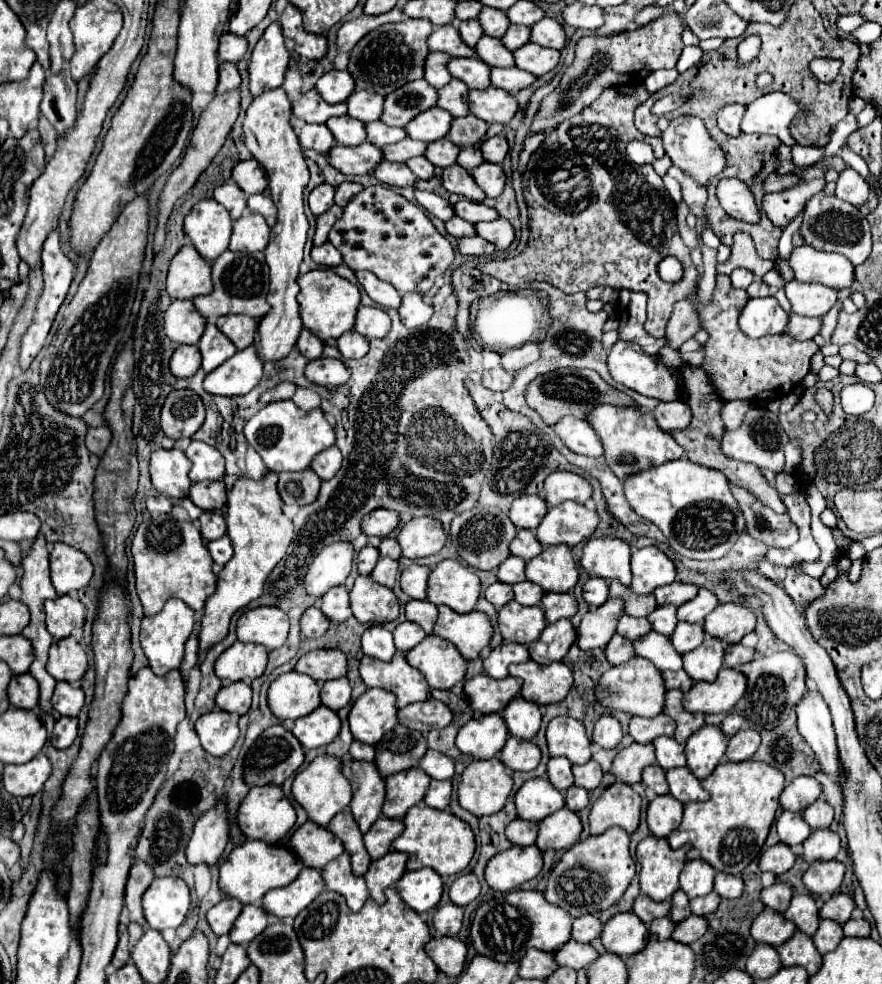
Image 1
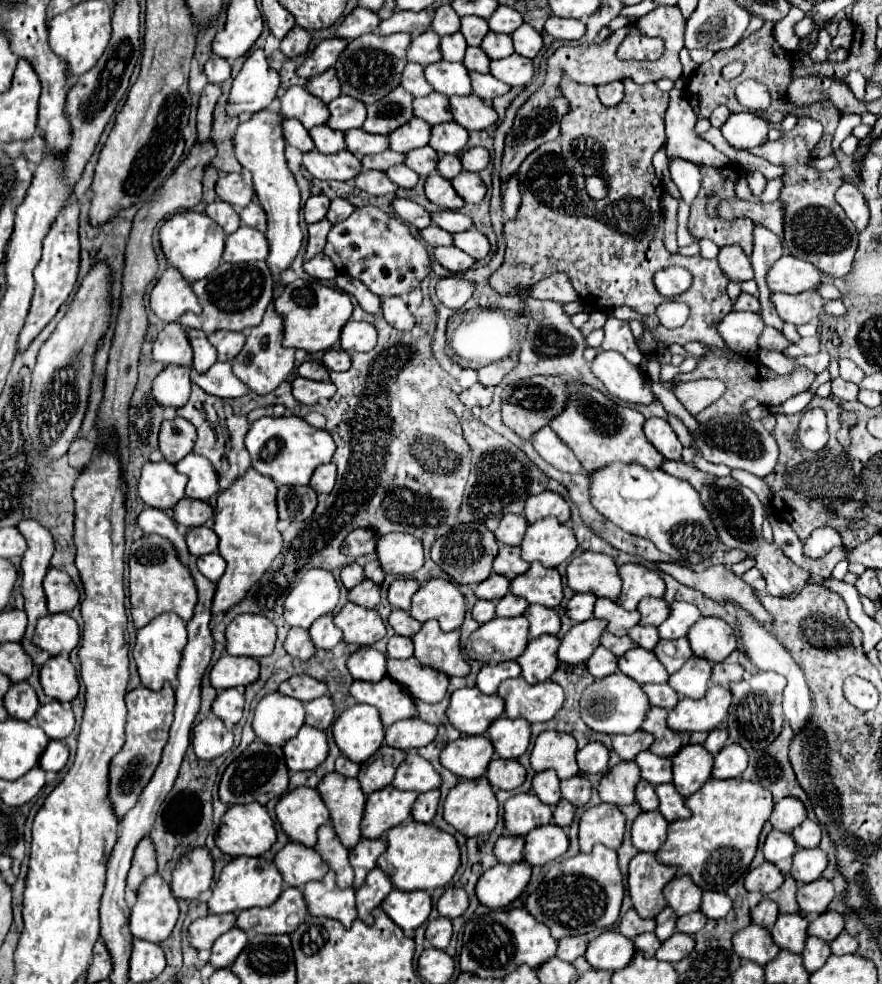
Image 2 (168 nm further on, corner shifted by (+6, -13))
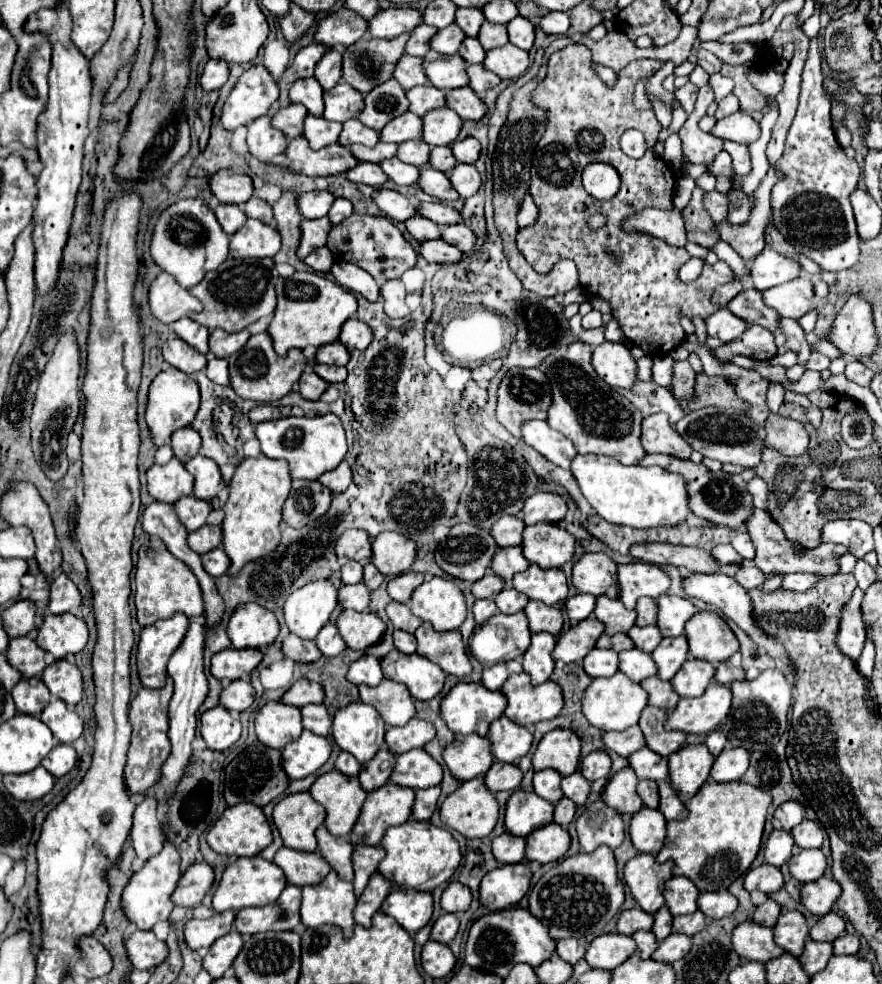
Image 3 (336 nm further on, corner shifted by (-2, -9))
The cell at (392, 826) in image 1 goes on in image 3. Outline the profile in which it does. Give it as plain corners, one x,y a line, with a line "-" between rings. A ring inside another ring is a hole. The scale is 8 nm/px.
362,846
354,850
352,864
354,864
354,890
356,896
360,896
370,880
370,876
378,870
380,860
386,856
384,848
380,846

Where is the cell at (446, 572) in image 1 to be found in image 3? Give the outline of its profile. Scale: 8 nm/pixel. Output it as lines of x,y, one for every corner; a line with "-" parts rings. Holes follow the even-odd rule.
432,578
414,590
410,610
436,630
458,630
466,620
466,598
452,578

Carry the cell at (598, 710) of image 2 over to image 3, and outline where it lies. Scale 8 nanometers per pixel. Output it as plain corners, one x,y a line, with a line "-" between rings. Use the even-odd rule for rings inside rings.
618,670
610,678
594,678
592,680
592,684
588,686
584,700
582,700
582,712
592,726
596,726
604,732
626,730
626,728
638,724
638,718
646,704
648,704
648,692
640,684
632,682
624,672

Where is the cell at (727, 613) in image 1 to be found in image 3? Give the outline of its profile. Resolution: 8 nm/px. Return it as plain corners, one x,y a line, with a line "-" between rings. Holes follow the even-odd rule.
698,612
686,626
686,638
690,656
712,664
728,660
740,648
734,632
716,612

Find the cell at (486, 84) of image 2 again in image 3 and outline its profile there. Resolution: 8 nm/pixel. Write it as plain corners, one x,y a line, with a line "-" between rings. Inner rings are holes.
470,64
466,70
468,70
468,76
470,76
470,88
476,94
484,94
486,90
490,90
490,88
494,88
502,82
494,72
486,70
482,64

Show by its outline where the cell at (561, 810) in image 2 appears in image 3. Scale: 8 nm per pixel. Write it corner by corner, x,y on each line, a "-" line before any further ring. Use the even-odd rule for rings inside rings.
562,798
554,810
554,822
560,826
568,826
576,814
576,804
568,798

